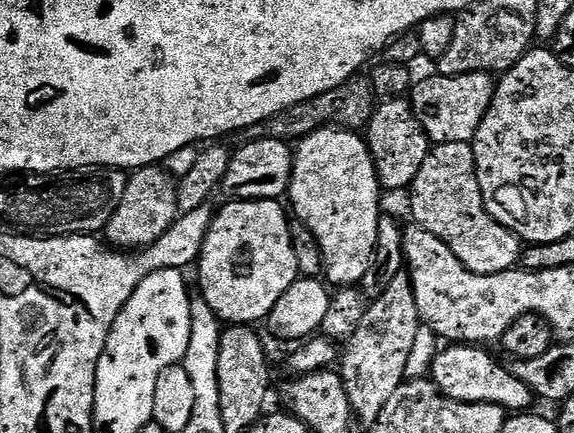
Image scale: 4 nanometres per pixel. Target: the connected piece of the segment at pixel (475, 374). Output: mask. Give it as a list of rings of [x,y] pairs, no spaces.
[[[452,344],[447,347],[432,362],[432,371],[430,377],[445,394],[459,398],[462,402],[485,402],[486,404],[494,404],[495,406],[503,406],[508,412],[524,412],[534,401],[534,393],[522,380],[518,380],[518,376],[514,376],[511,369],[507,365],[499,366],[490,355],[487,349],[481,348],[476,344]]]

